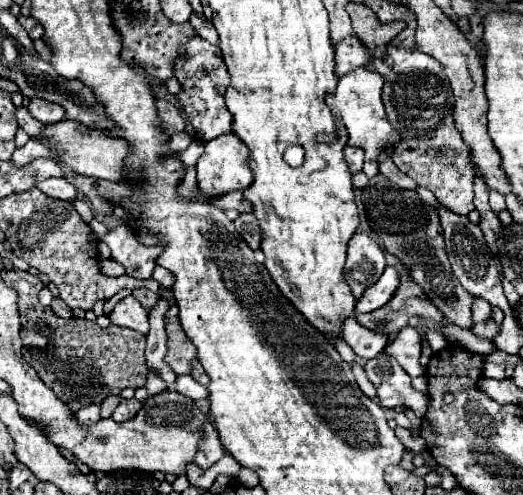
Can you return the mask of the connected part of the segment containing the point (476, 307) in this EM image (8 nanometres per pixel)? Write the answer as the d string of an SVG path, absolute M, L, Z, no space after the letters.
M475 297L473 299L473 319L475 323L483 323L483 321L491 321L491 305L485 303L485 299Z

